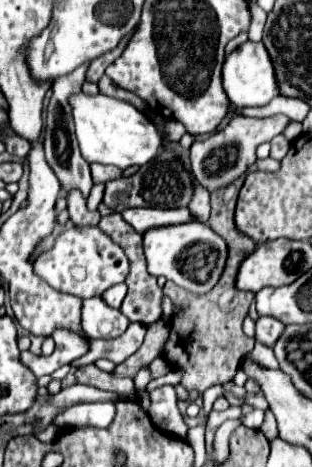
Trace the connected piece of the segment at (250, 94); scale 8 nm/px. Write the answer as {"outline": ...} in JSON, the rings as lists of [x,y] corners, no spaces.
{"outline":[[[245,41],[243,45],[239,45],[239,49],[231,51],[225,57],[223,89],[229,101],[237,107],[261,107],[267,105],[273,97],[277,97],[277,81],[273,75],[273,65],[269,61],[269,53],[265,51],[263,43]]]}

